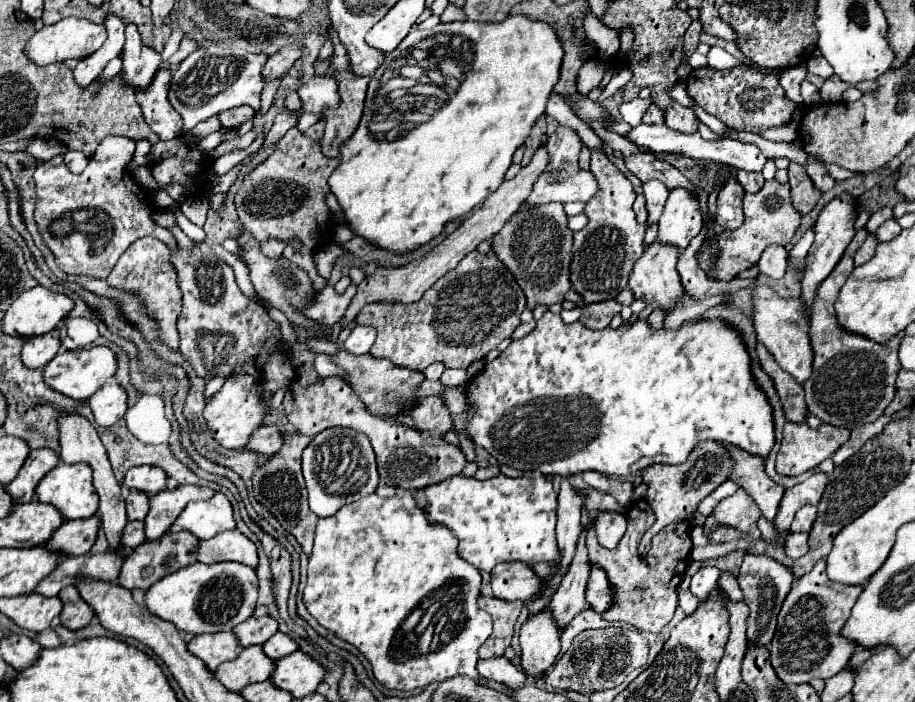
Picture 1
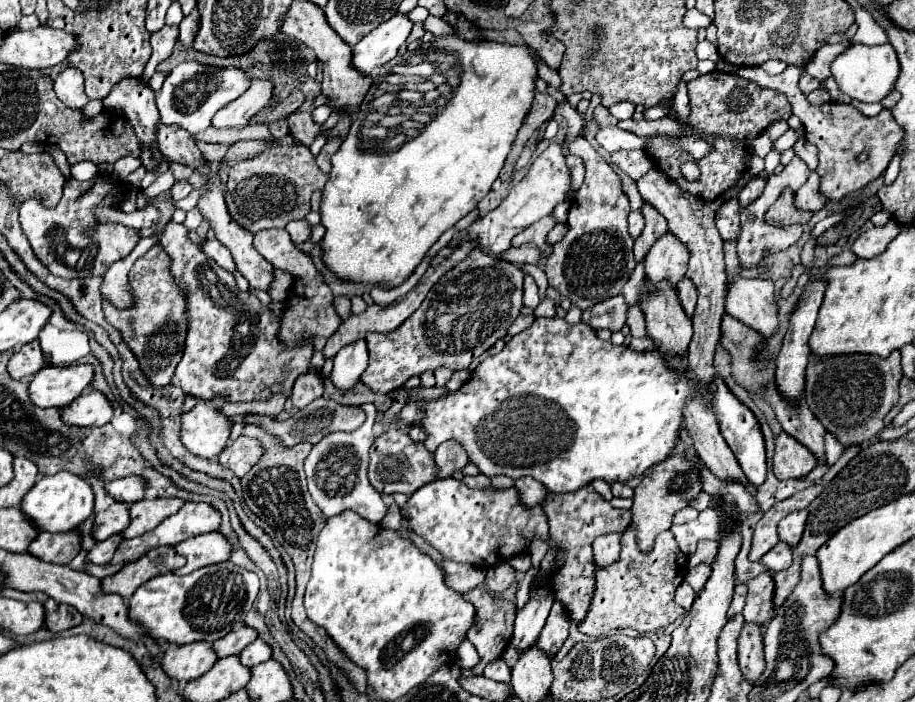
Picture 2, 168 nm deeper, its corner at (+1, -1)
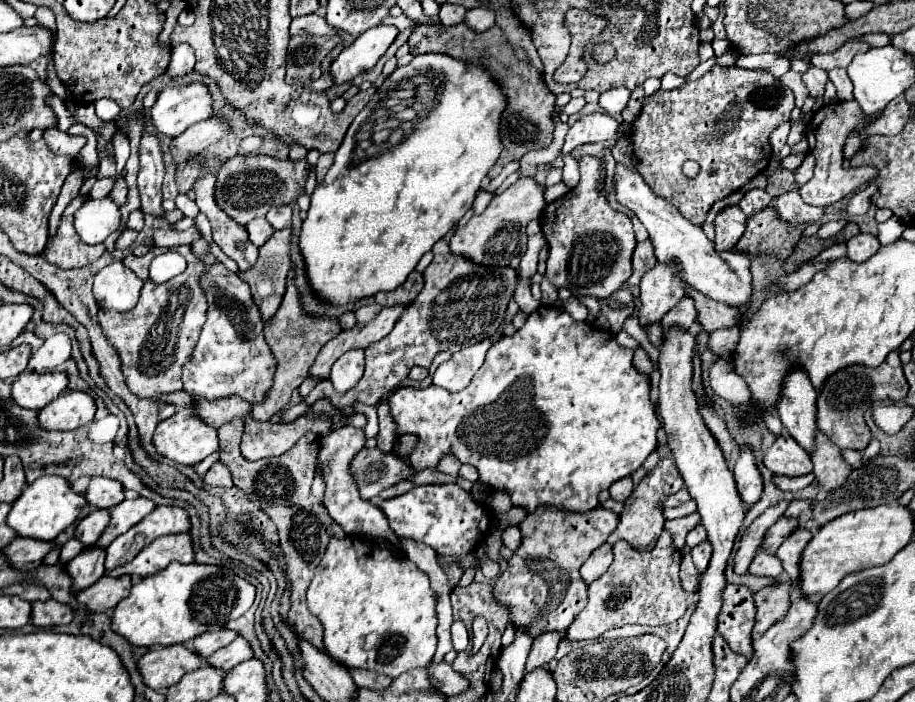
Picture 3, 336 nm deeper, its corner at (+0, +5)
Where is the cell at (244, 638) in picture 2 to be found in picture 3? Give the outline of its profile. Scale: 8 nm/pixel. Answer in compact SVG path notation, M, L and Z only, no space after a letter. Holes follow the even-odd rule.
M214 629L210 633L202 633L202 637L196 637L192 641L192 649L194 653L198 653L200 657L210 657L216 649L228 645L230 641L234 641L238 637L238 633L228 631L228 629Z

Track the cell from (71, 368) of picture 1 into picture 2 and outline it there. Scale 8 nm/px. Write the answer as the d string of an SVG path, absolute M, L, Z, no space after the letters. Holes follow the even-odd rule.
M79 363L67 367L43 367L29 383L31 401L37 407L67 407L93 381L93 365Z

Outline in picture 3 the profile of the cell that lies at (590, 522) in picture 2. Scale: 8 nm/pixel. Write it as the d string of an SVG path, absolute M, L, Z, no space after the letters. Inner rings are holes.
M538 507L518 525L522 543L508 561L506 571L492 587L494 599L508 607L510 621L518 631L538 637L548 631L566 631L576 615L586 607L586 583L580 577L582 563L590 553L606 543L618 525L618 515L608 509L594 507L586 513Z

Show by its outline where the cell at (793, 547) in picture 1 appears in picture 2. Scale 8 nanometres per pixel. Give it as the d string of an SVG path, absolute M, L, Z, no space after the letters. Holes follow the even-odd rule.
M777 543L771 551L767 551L763 557L761 557L761 563L769 569L769 571L781 571L781 569L787 569L793 561L793 549L787 547L787 543Z

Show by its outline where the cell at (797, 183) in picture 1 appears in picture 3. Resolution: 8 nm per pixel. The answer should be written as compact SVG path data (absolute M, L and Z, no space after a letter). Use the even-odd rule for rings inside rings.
M772 207L764 209L762 213L756 213L748 219L746 231L742 239L736 243L736 249L740 253L750 255L772 255L776 259L786 259L794 245L800 241L798 229L788 229L786 223L782 223Z

